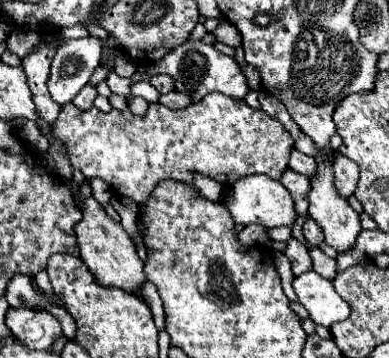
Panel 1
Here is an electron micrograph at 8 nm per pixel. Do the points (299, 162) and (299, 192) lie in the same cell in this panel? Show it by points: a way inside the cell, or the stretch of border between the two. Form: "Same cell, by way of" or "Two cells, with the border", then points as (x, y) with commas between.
Two cells, with the border (289, 168), (292, 171), (295, 171), (296, 173), (305, 175), (310, 180)

